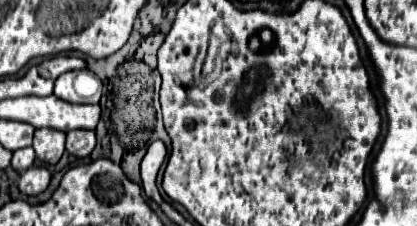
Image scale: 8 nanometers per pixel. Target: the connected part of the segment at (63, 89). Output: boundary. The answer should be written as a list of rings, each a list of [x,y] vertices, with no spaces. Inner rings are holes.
[[[68,71],[64,73],[60,79],[56,79],[56,85],[54,85],[54,95],[64,99],[64,101],[70,101],[70,103],[98,103],[100,95],[94,95],[92,99],[84,99],[80,95],[76,95],[74,87],[72,87],[72,81],[76,77],[78,71]]]

